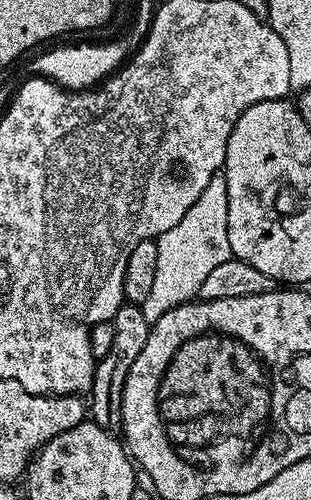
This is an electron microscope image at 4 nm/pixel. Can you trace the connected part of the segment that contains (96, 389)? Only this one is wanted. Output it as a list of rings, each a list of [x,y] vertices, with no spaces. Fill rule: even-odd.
[[[125,303],[113,315],[111,323],[114,327],[114,343],[111,344],[110,351],[106,351],[106,355],[97,360],[96,370],[92,372],[90,417],[98,427],[116,431],[122,426],[122,395],[126,375],[130,375],[130,367],[134,367],[134,359],[138,359],[138,351],[146,347],[150,322],[146,319],[141,306]]]

